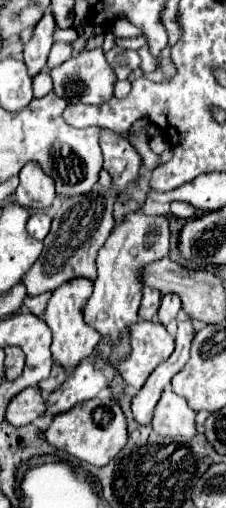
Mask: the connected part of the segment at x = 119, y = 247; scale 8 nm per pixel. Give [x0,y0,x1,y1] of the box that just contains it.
[84,212,170,362]

